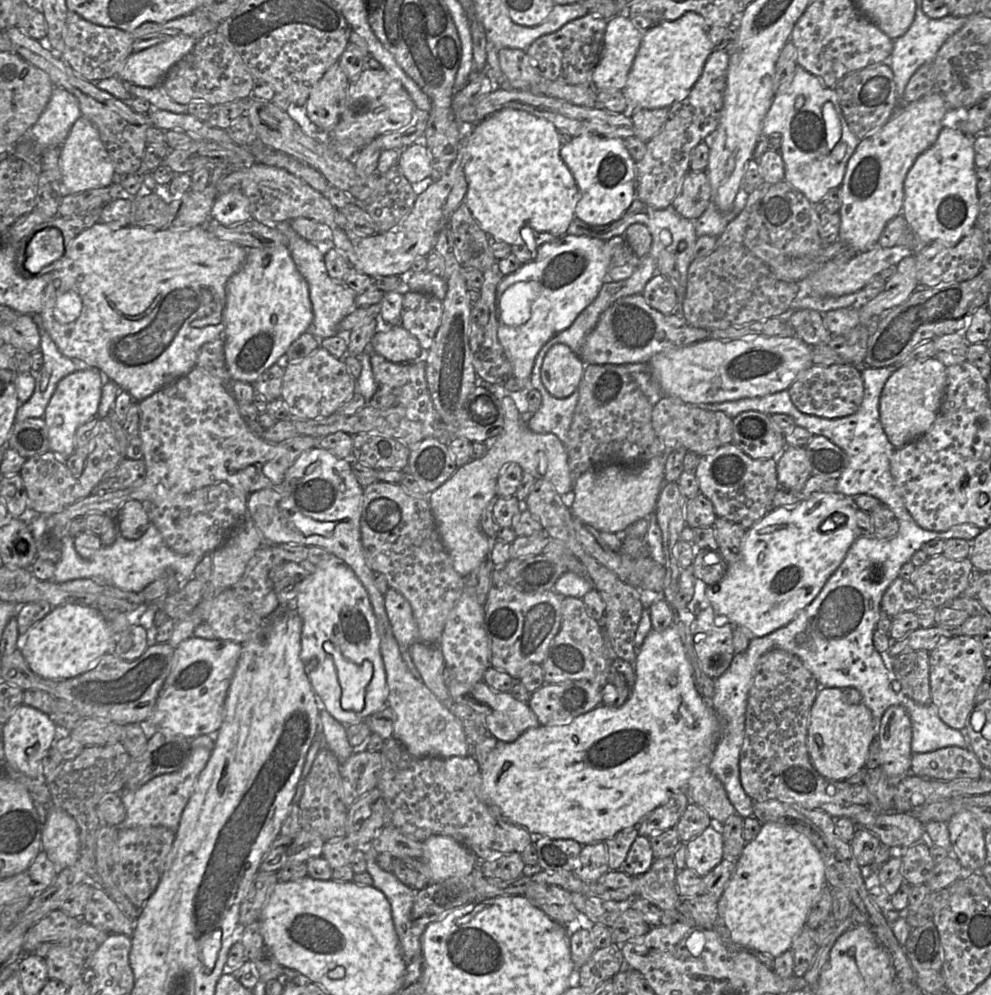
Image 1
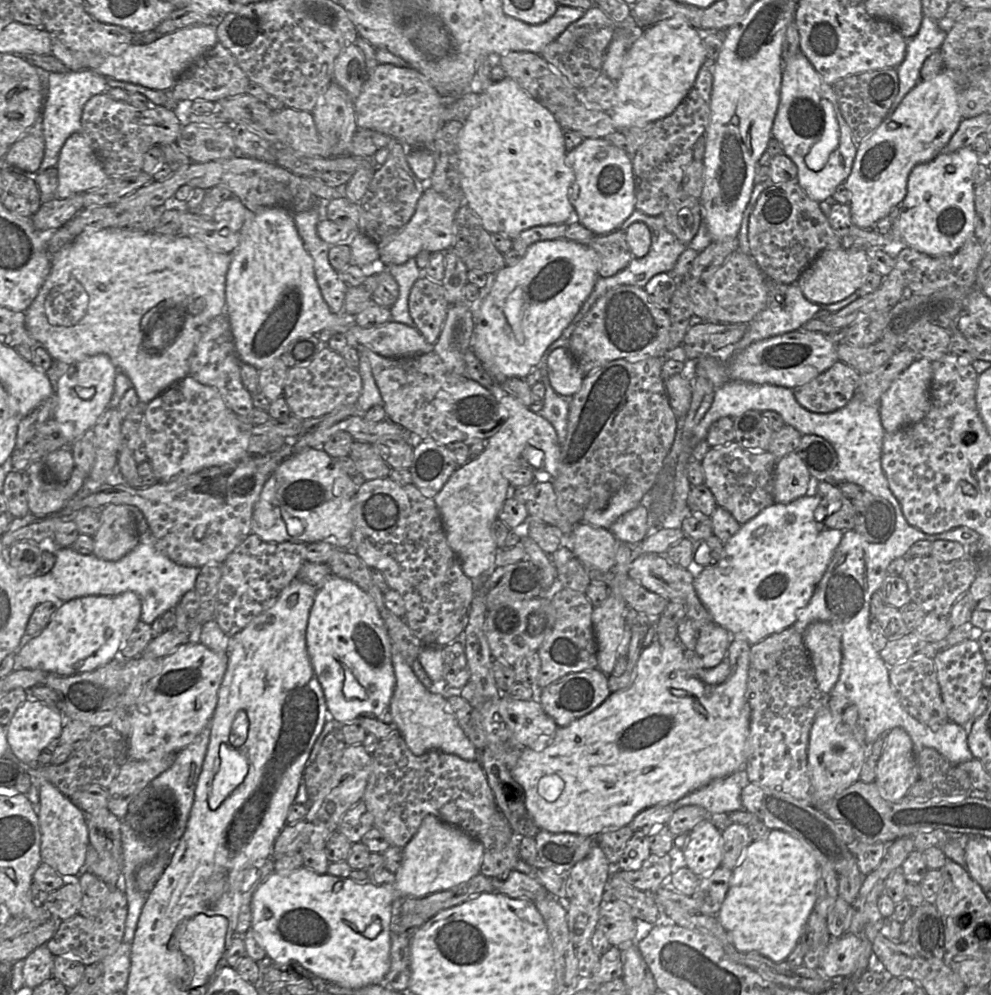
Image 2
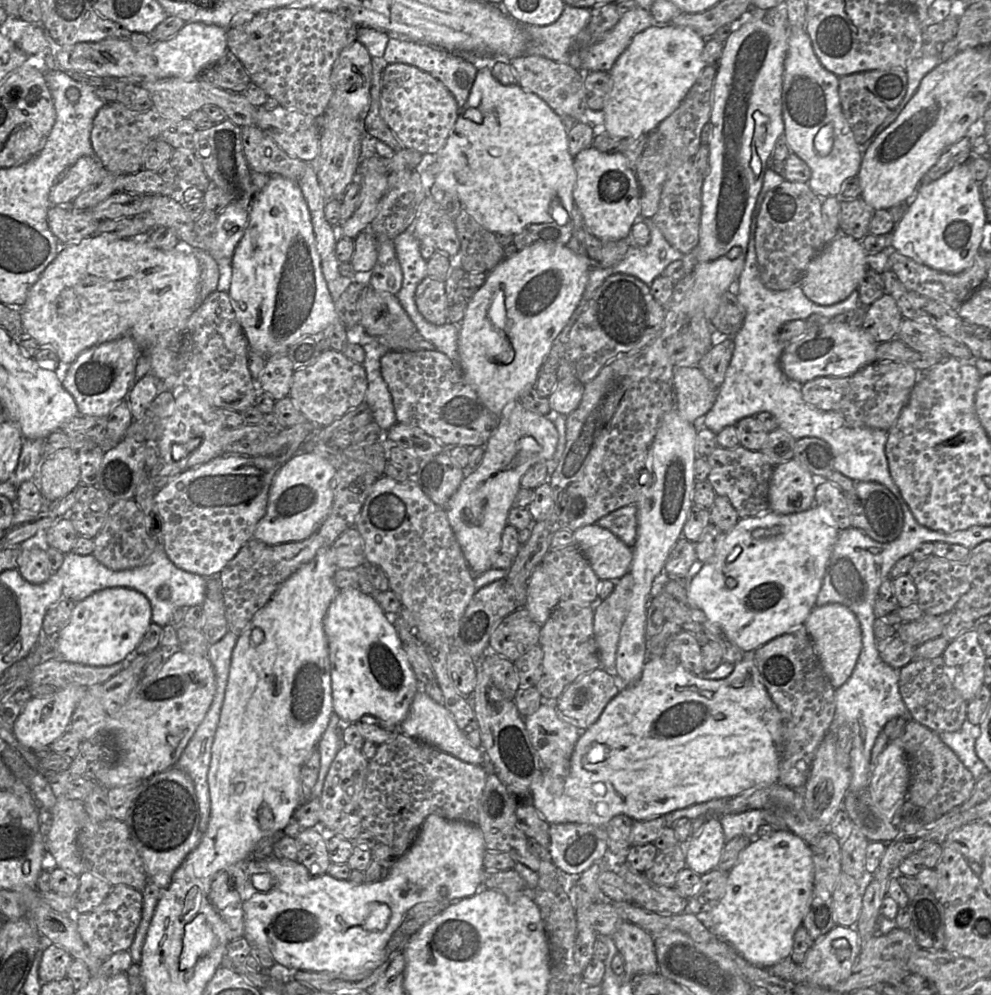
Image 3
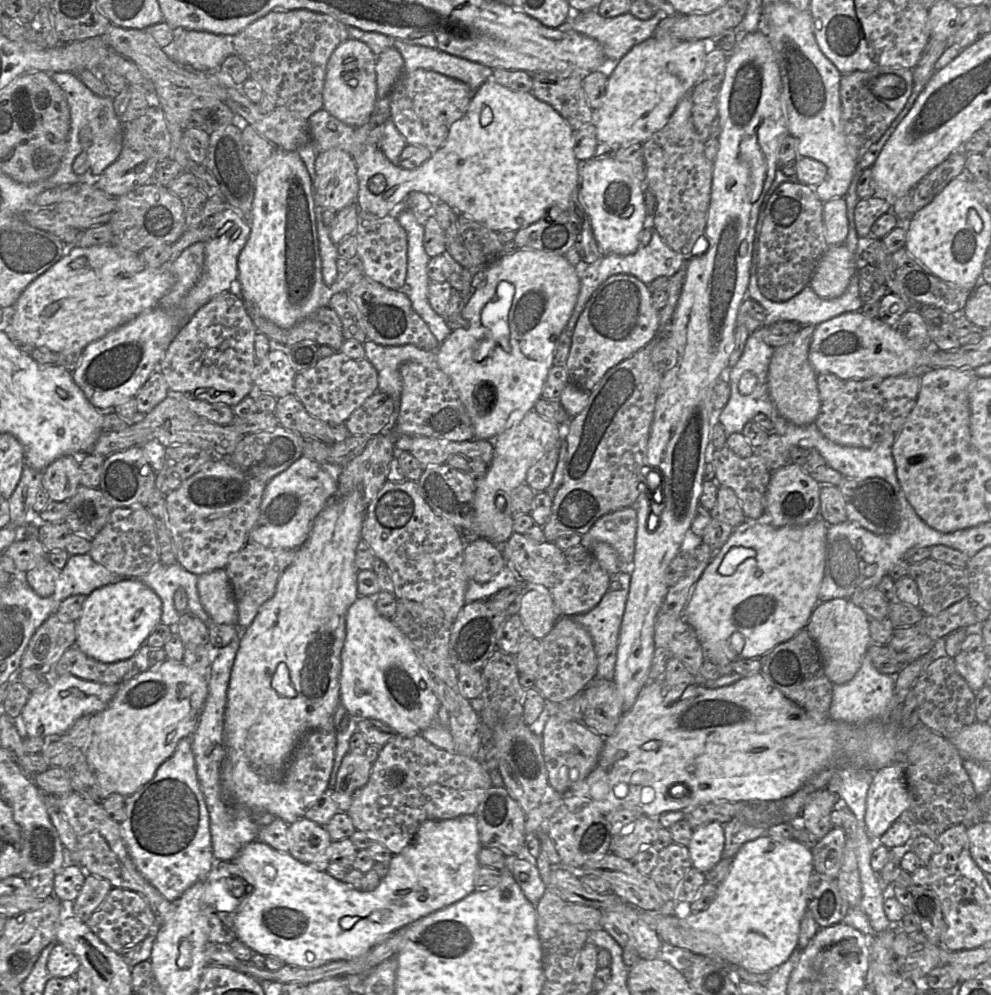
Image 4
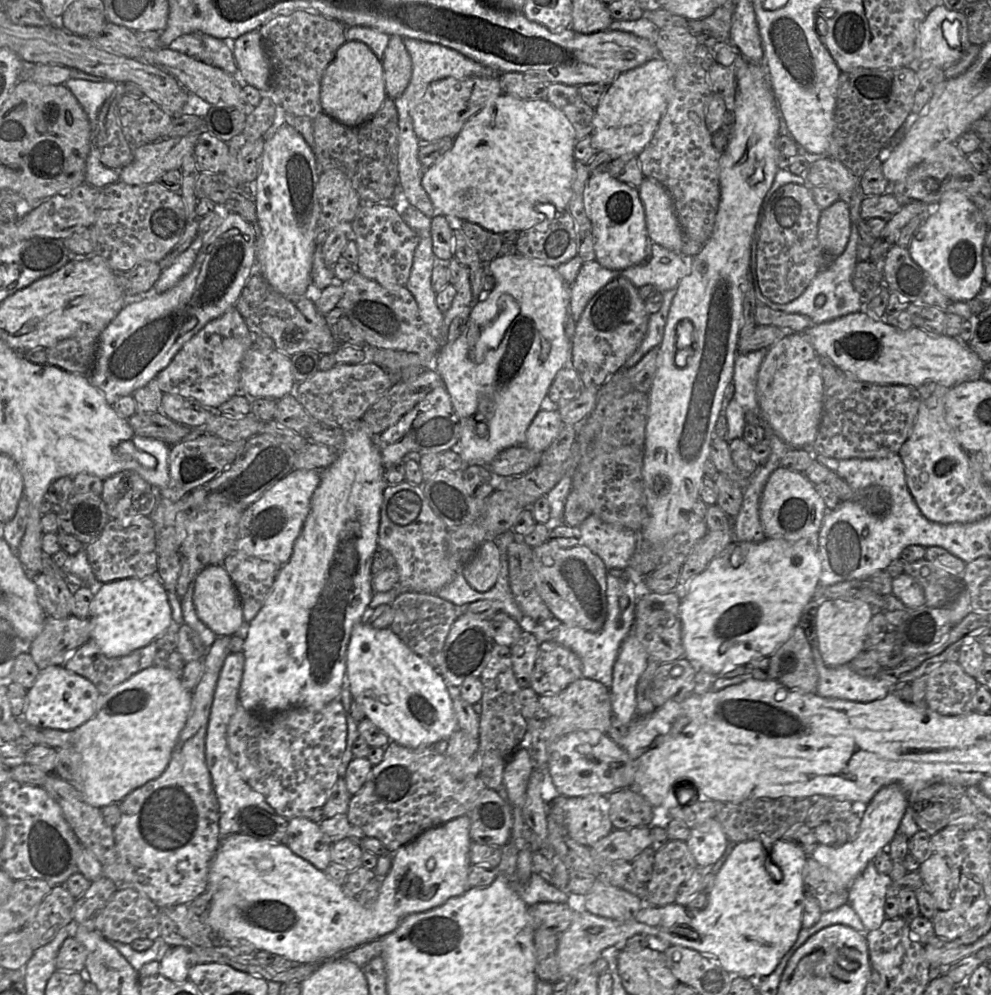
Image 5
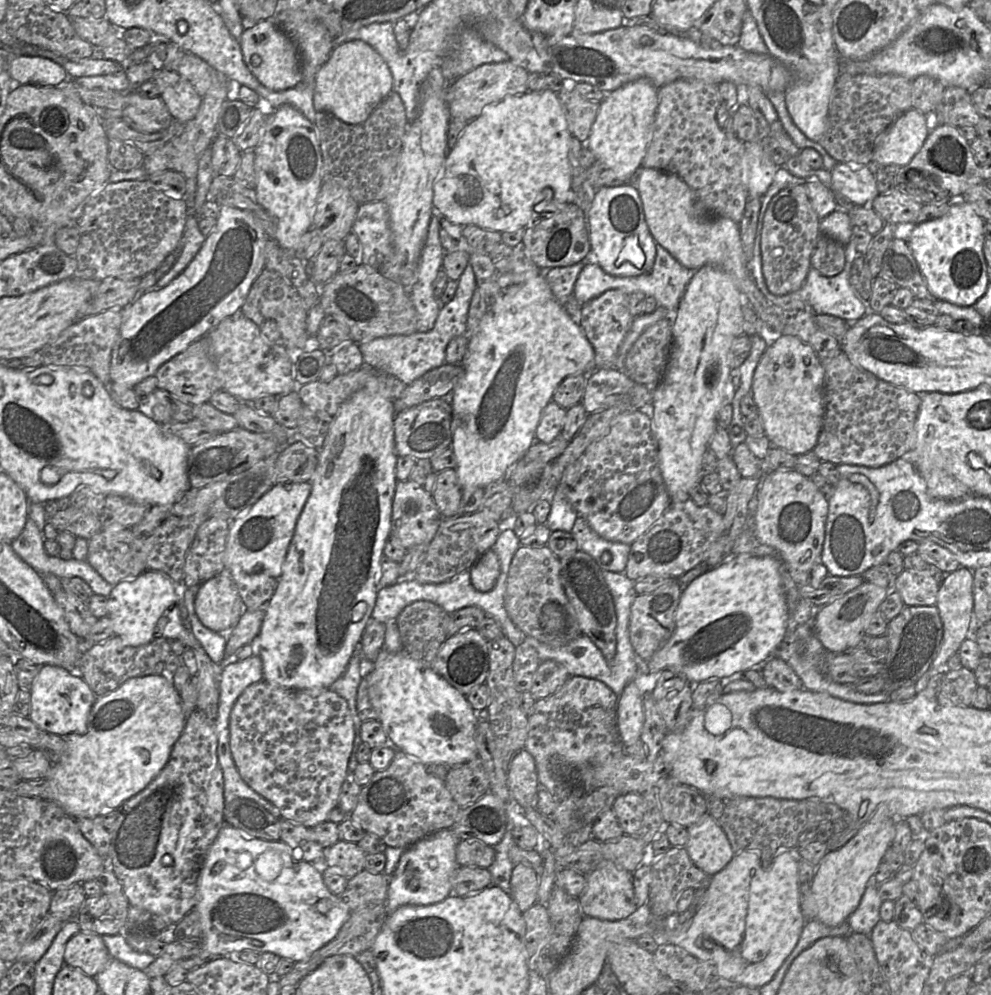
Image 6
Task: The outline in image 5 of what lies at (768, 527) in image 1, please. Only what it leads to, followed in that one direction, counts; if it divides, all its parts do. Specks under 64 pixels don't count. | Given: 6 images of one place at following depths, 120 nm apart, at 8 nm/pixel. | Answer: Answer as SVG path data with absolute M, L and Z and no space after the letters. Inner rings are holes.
M818 537L801 539L790 542L784 539L766 538L759 543L733 542L718 556L712 559L706 569L697 575L692 581L689 592L680 603L680 618L682 622L682 642L685 650L684 657L699 668L707 670L715 675L729 671L736 666L745 666L753 660L771 657L792 635L799 624L801 614L805 606L813 599L819 586L822 572L821 560L818 553Z

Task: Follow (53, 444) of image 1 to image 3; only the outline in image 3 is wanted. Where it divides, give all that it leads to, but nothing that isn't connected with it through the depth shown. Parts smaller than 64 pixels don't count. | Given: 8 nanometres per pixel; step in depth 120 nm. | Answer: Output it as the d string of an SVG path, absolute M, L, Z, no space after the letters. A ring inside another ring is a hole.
M125 335L113 341L85 349L70 365L62 386L74 398L79 414L107 417L112 408L125 400L135 381L135 369L141 349Z

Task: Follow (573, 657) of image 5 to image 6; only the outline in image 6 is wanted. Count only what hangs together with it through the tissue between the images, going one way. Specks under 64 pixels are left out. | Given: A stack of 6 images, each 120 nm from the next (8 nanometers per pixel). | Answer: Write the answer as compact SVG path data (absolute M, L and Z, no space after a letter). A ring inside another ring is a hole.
M554 660L540 662L530 689L530 693L539 700L555 693L570 678L566 668Z

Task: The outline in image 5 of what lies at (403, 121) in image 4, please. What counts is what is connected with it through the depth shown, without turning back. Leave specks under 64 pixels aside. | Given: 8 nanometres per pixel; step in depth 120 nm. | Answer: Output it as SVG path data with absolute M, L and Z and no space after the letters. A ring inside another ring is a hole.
M448 77L434 81L428 85L423 97L411 112L414 132L421 142L432 142L443 137L455 138L471 117L500 94L503 93L498 77Z

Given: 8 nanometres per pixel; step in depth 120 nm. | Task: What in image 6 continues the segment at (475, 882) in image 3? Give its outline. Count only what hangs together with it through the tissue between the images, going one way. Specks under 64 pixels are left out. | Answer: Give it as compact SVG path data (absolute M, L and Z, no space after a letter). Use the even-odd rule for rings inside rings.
M224 824L207 852L203 868L198 878L197 903L195 909L199 913L203 930L201 948L208 954L208 959L223 956L235 956L241 951L248 949L258 953L274 953L280 958L285 958L296 963L308 959L316 951L331 942L337 936L344 923L348 920L351 911L339 896L332 894L328 890L323 881L321 866L321 863L309 863L303 860L294 859L289 846L281 840L267 841L255 838L249 836L243 830ZM449 828L434 832L405 849L388 880L386 916L403 905L432 905L451 895L452 877L459 867L456 861L459 841Z

